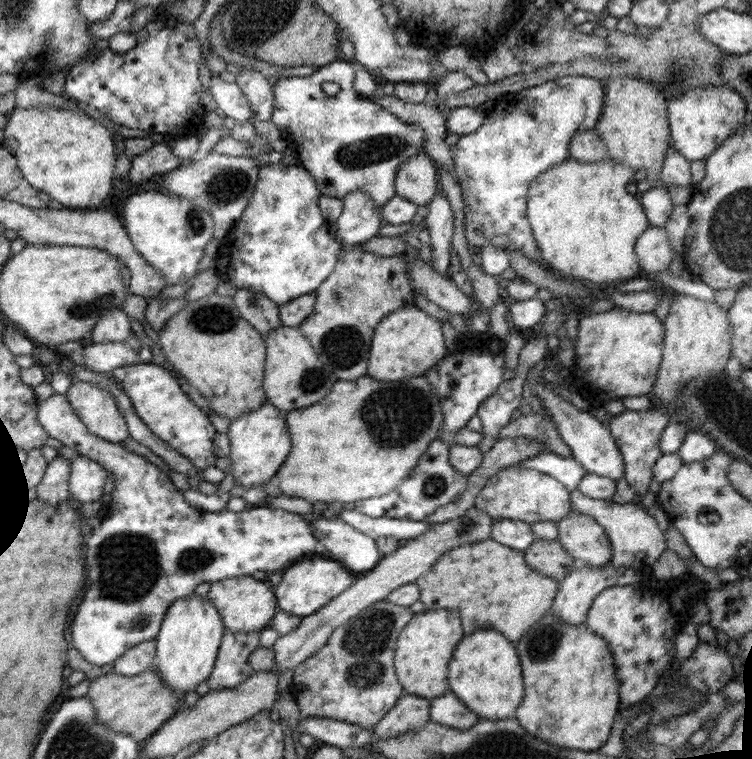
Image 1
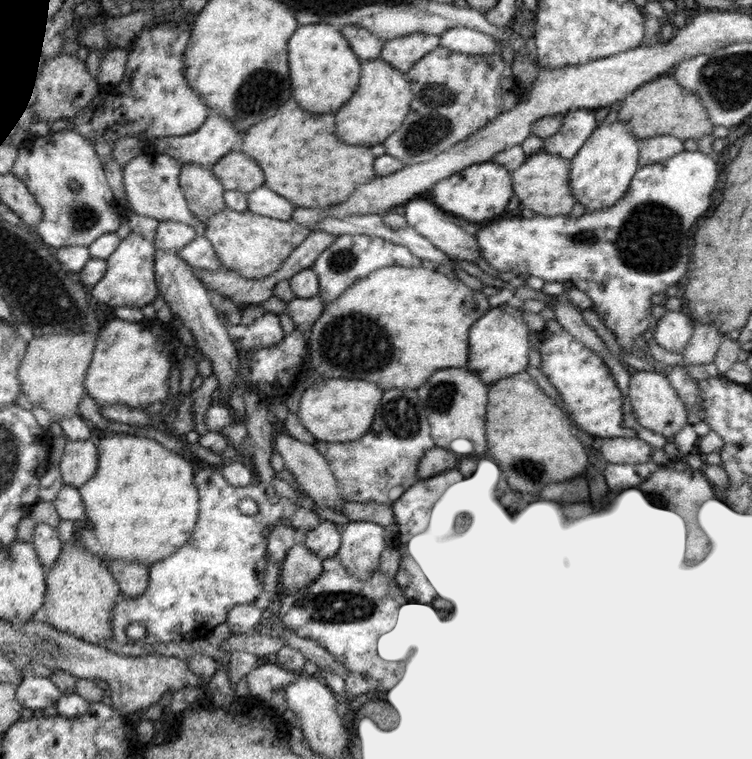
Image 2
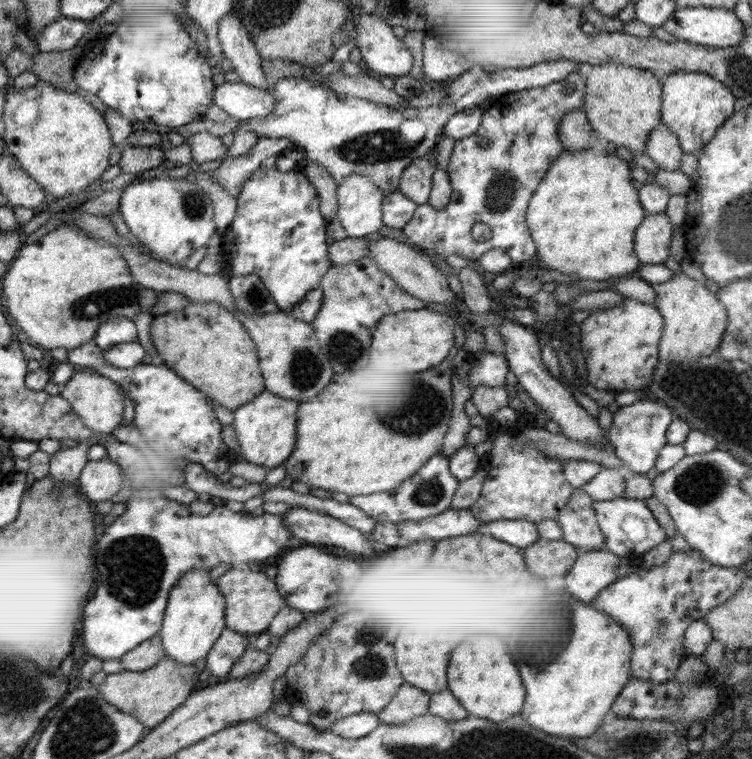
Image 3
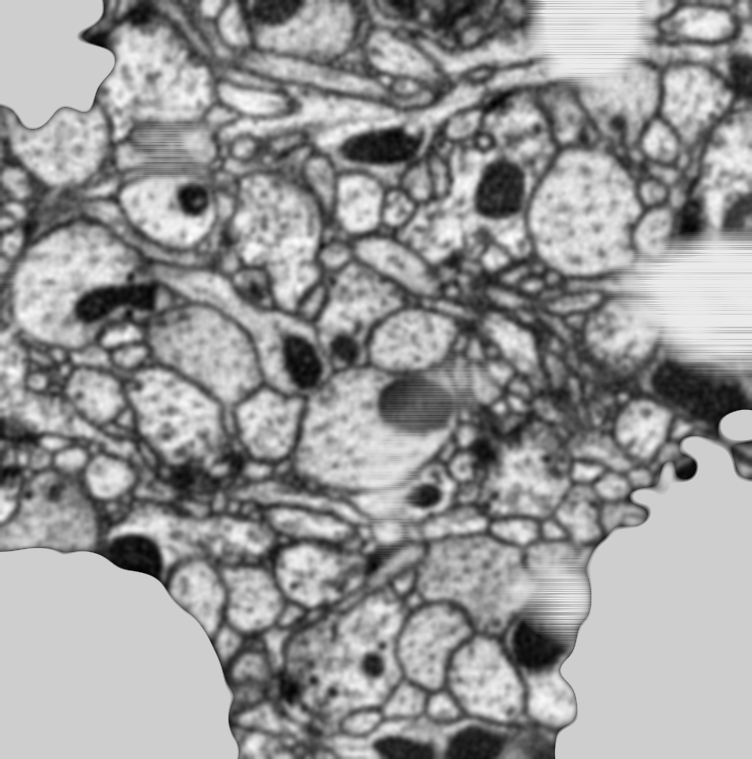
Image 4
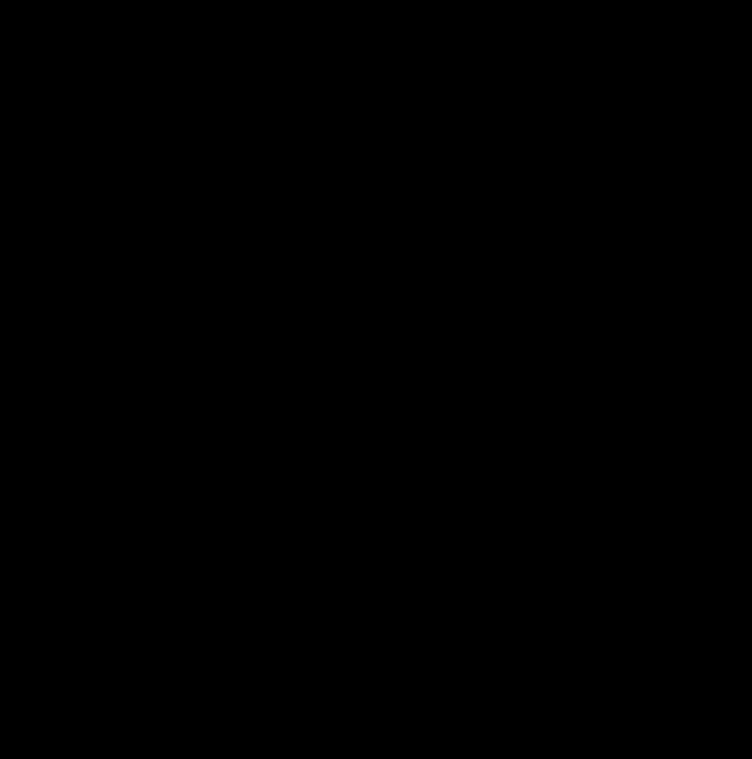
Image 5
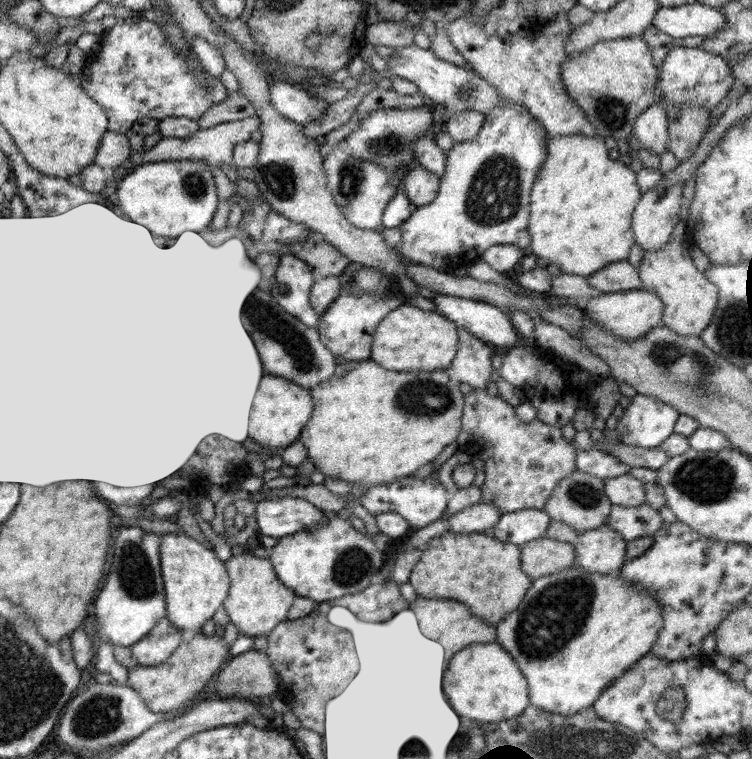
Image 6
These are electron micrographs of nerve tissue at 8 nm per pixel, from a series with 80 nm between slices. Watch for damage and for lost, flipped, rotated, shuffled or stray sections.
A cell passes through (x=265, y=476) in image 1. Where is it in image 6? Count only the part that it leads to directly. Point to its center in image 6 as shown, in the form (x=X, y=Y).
(x=273, y=411)

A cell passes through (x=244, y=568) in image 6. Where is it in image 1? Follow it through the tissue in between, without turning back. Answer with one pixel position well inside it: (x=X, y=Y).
(x=246, y=604)

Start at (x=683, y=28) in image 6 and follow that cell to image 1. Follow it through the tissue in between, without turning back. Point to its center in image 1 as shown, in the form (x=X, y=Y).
(x=738, y=33)

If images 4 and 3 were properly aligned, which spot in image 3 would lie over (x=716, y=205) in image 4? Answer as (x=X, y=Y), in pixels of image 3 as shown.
(x=716, y=205)

